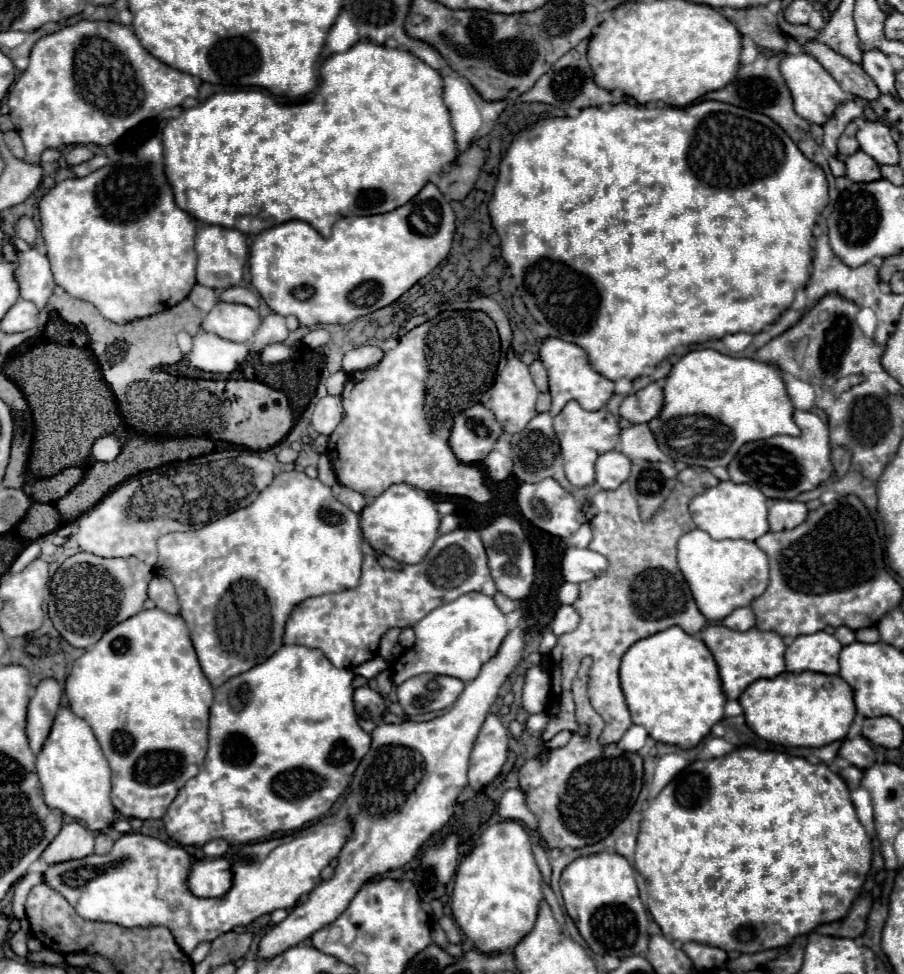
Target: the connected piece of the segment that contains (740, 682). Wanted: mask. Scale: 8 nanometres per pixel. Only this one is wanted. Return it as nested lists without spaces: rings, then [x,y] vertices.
[[[712,624],[702,630],[702,640],[710,648],[718,664],[722,688],[728,698],[736,700],[746,690],[746,686],[758,678],[774,678],[784,672],[786,646],[782,636],[776,632],[760,632],[758,628],[750,628],[748,632],[736,632],[720,624]]]

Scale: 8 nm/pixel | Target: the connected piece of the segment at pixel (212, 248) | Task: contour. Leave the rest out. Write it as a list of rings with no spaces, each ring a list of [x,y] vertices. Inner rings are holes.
[[[204,226],[196,234],[196,254],[198,254],[198,266],[196,266],[198,284],[216,288],[216,290],[232,288],[242,280],[244,264],[248,260],[246,236],[238,230],[226,230],[220,226]]]

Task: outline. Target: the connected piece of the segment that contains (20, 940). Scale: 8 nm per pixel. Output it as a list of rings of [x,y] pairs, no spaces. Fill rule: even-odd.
[[[18,930],[16,934],[12,934],[12,938],[10,938],[10,944],[12,944],[12,950],[20,956],[20,958],[24,958],[24,956],[28,956],[28,948],[26,948],[26,938],[28,938],[29,931]]]

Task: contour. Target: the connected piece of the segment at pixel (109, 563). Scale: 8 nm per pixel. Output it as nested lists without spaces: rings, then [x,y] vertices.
[[[78,552],[56,570],[50,582],[50,620],[66,642],[70,642],[76,648],[90,648],[112,626],[124,622],[126,618],[142,610],[142,604],[148,598],[146,586],[152,580],[152,576],[152,568],[142,562],[134,564],[134,570],[130,570],[126,558],[100,558],[90,552]]]

